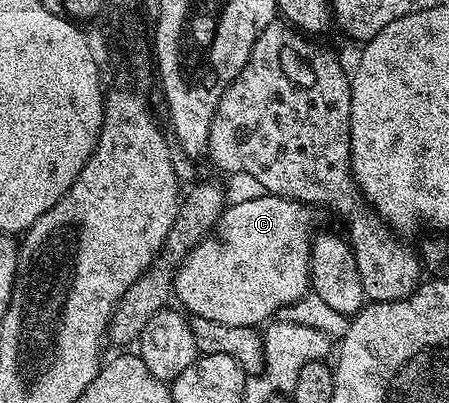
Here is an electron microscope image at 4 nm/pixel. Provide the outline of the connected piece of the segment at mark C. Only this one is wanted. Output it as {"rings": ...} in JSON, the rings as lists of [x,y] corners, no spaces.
{"rings":[[[258,193],[255,201],[228,204],[211,234],[194,251],[189,252],[177,268],[177,275],[173,278],[176,302],[181,302],[180,306],[190,316],[217,321],[222,325],[256,328],[272,320],[281,309],[310,290],[309,211],[308,206],[268,193]]]}

